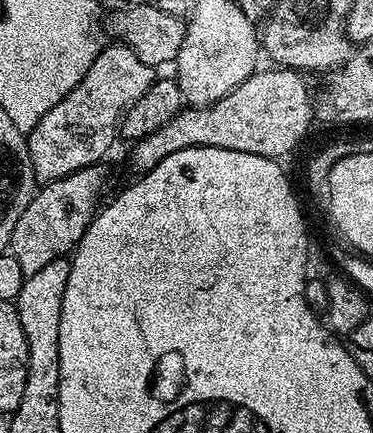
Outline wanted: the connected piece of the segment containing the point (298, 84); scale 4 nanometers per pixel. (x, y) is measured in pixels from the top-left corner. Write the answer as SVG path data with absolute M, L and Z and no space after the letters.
M279 68L275 72L256 71L241 86L237 86L225 98L213 102L207 108L184 107L161 130L153 130L145 138L134 141L131 152L131 164L136 173L149 171L157 162L169 158L169 154L177 154L177 150L186 148L224 148L225 150L241 150L245 154L261 154L272 158L283 158L286 152L291 152L303 140L303 135L311 128L313 120L313 92L307 89L307 84L298 71L289 68Z

